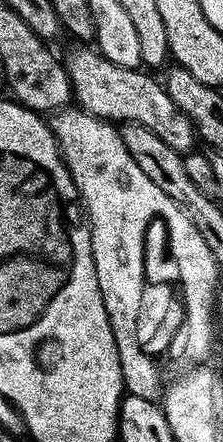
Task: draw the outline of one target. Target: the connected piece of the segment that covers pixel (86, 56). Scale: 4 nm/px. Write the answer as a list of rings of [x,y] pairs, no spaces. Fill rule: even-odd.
[[[79,47],[65,59],[65,66],[73,88],[72,96],[82,110],[112,123],[141,124],[182,155],[196,146],[193,123],[171,100],[158,78],[138,68],[117,66],[89,47]]]

